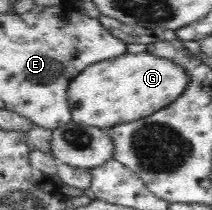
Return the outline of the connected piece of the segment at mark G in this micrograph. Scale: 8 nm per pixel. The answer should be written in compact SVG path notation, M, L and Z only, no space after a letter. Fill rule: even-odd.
M147 51L115 56L83 68L67 84L67 105L75 124L99 128L117 126L153 114L175 100L187 84L179 66Z

